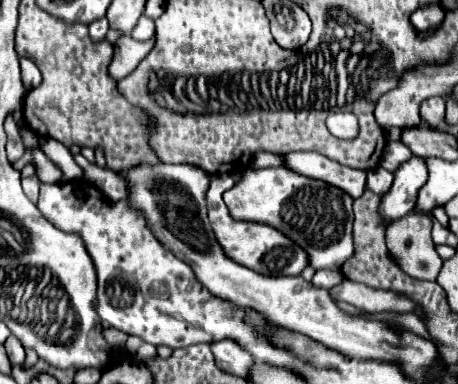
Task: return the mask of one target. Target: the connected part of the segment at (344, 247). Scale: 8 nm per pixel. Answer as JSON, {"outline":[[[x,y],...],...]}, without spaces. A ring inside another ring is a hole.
{"outline":[[[262,168],[246,170],[240,182],[224,192],[224,204],[234,220],[268,224],[294,244],[308,252],[308,264],[316,270],[340,270],[344,260],[354,252],[352,248],[352,198],[322,180],[300,176],[288,168]]]}

